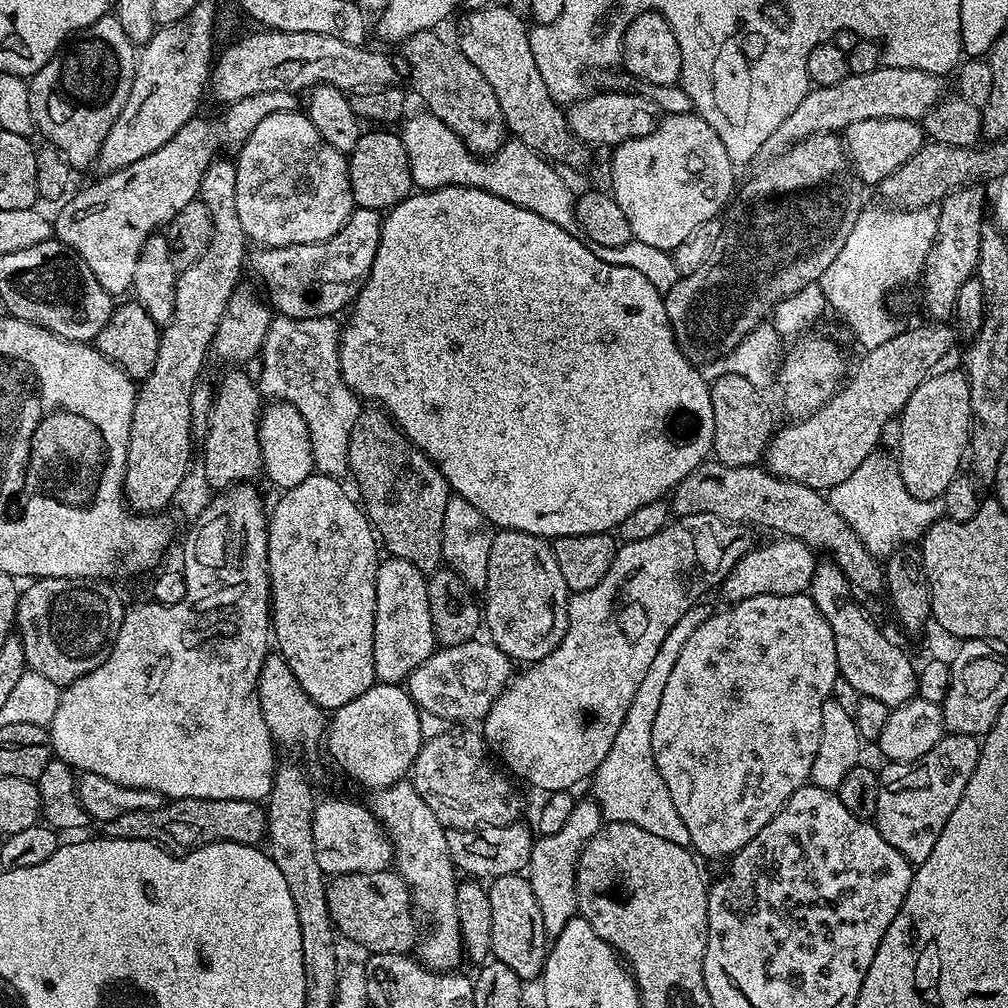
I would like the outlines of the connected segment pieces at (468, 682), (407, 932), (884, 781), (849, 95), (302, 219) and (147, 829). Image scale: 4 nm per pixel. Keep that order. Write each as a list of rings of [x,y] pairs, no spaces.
[[[473,638],[453,648],[440,648],[432,653],[418,670],[408,675],[406,691],[419,709],[449,722],[455,720],[483,721],[498,694],[514,675],[513,661],[491,642],[483,644]]]
[[[351,872],[331,877],[326,887],[328,913],[333,928],[341,937],[360,943],[369,953],[408,954],[415,949],[418,943],[417,917],[414,915],[412,893],[399,872]]]
[[[954,732],[944,735],[934,750],[926,750],[926,754],[914,762],[888,762],[883,765],[884,769],[879,769],[878,810],[874,823],[882,838],[905,856],[909,864],[915,866],[930,858],[930,850],[934,850],[934,842],[938,842],[946,818],[954,814],[962,790],[966,790],[966,782],[970,782],[970,774],[974,774],[974,766],[978,766],[980,746],[977,737]]]
[[[881,66],[870,74],[849,74],[837,84],[825,88],[813,87],[794,106],[794,114],[762,142],[760,156],[771,158],[779,156],[788,148],[793,148],[800,140],[817,136],[820,132],[843,133],[854,122],[866,122],[870,118],[906,118],[923,121],[925,114],[941,99],[941,77],[932,76],[913,68],[889,68]]]
[[[303,111],[270,114],[239,152],[240,160],[235,161],[238,222],[253,245],[302,246],[328,240],[342,230],[354,207],[348,156],[326,144]]]
[[[186,798],[168,800],[162,808],[154,810],[130,810],[119,818],[103,821],[103,835],[110,840],[137,840],[157,844],[165,850],[191,850],[214,842],[238,842],[259,845],[266,836],[266,812],[255,800],[215,800],[214,798]]]

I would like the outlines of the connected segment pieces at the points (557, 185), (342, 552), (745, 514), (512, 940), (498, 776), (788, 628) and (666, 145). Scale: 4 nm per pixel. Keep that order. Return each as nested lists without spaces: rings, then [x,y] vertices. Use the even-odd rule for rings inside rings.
[[[427,110],[421,113],[421,116],[409,115],[402,124],[404,132],[399,133],[410,162],[412,183],[417,189],[457,187],[486,190],[498,198],[506,198],[506,202],[514,202],[514,206],[534,210],[538,218],[546,218],[546,222],[562,226],[562,230],[572,236],[581,235],[580,223],[576,221],[576,196],[549,161],[519,142],[506,142],[487,158],[473,156],[446,122]]]
[[[313,474],[306,482],[298,482],[298,486],[287,489],[284,496],[276,505],[271,505],[268,516],[268,586],[270,589],[270,628],[274,633],[274,644],[278,647],[279,655],[290,666],[294,678],[306,690],[306,694],[317,706],[325,710],[335,710],[346,706],[346,702],[354,702],[358,694],[366,694],[373,684],[377,683],[374,670],[374,610],[376,609],[376,566],[378,555],[378,537],[364,515],[364,509],[355,499],[348,497],[341,481],[335,476]]]
[[[709,458],[700,464],[693,472],[686,474],[682,482],[678,482],[670,493],[670,512],[673,517],[693,516],[694,514],[710,514],[717,521],[725,520],[728,524],[761,524],[764,528],[773,528],[773,533],[784,538],[803,540],[814,550],[826,548],[827,552],[848,579],[853,589],[864,592],[885,591],[884,570],[881,561],[866,550],[862,538],[850,530],[850,526],[834,506],[830,506],[827,495],[823,491],[799,484],[793,480],[782,480],[779,476],[760,466],[751,468],[731,468],[721,464],[715,458]]]
[[[527,875],[498,876],[487,885],[490,898],[490,942],[492,956],[502,961],[521,982],[529,982],[541,975],[544,959],[548,956],[550,937],[542,926],[542,910],[538,910],[538,898],[530,886]]]
[[[449,730],[421,743],[410,769],[410,783],[414,790],[418,790],[422,802],[434,810],[445,829],[475,830],[515,824],[521,819],[517,785],[497,767],[494,760],[492,765],[491,759],[490,749],[479,731]]]
[[[762,594],[740,600],[737,604],[725,609],[725,612],[702,621],[692,633],[684,636],[684,645],[678,654],[678,662],[674,662],[674,671],[670,674],[670,679],[666,681],[666,691],[662,694],[662,702],[654,718],[654,734],[652,735],[654,762],[658,766],[658,774],[662,774],[662,782],[666,782],[666,790],[670,790],[674,807],[678,809],[682,822],[686,822],[691,847],[701,857],[731,857],[739,848],[746,846],[746,842],[750,842],[750,838],[754,838],[754,834],[758,834],[758,830],[762,830],[762,826],[766,826],[766,822],[770,822],[770,818],[774,818],[778,810],[782,810],[784,803],[799,788],[809,783],[810,766],[814,766],[814,754],[818,754],[818,738],[822,738],[822,706],[830,699],[832,687],[838,679],[840,670],[830,622],[822,618],[811,596]]]
[[[692,112],[674,114],[673,116],[665,115],[650,134],[646,134],[642,138],[627,140],[624,144],[617,144],[613,152],[616,153],[612,156],[612,185],[610,185],[612,196],[618,202],[618,206],[622,206],[622,210],[626,214],[626,222],[630,222],[633,237],[641,240],[647,246],[660,248],[664,253],[671,253],[674,248],[686,241],[686,238],[690,237],[690,234],[698,230],[707,220],[717,219],[721,215],[719,212],[723,210],[724,203],[728,199],[728,203],[733,199],[734,189],[737,187],[736,176],[732,173],[735,172],[734,165],[726,154],[726,146],[722,146],[722,138],[718,138],[718,134],[714,134],[714,126],[710,126],[710,122],[706,122],[701,116]]]

